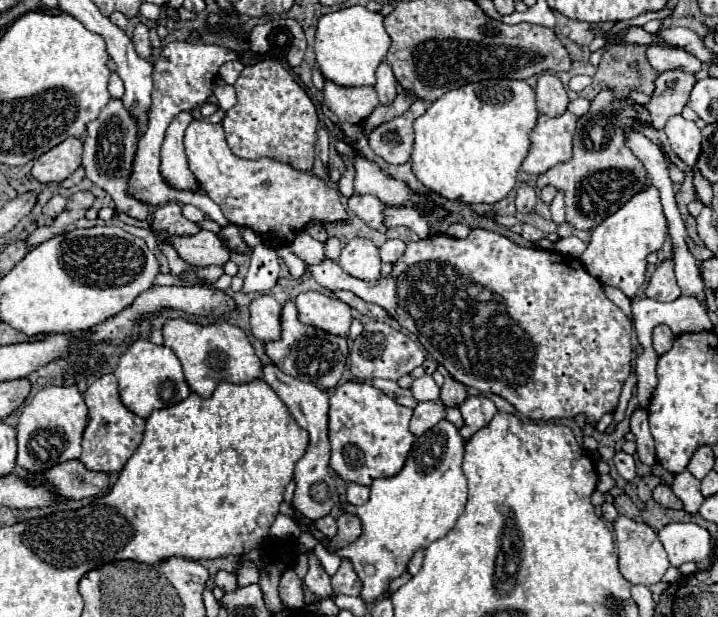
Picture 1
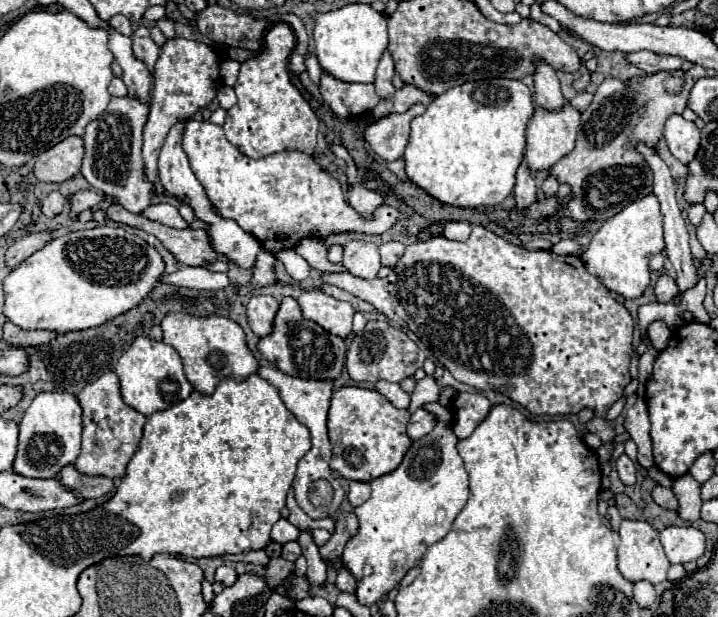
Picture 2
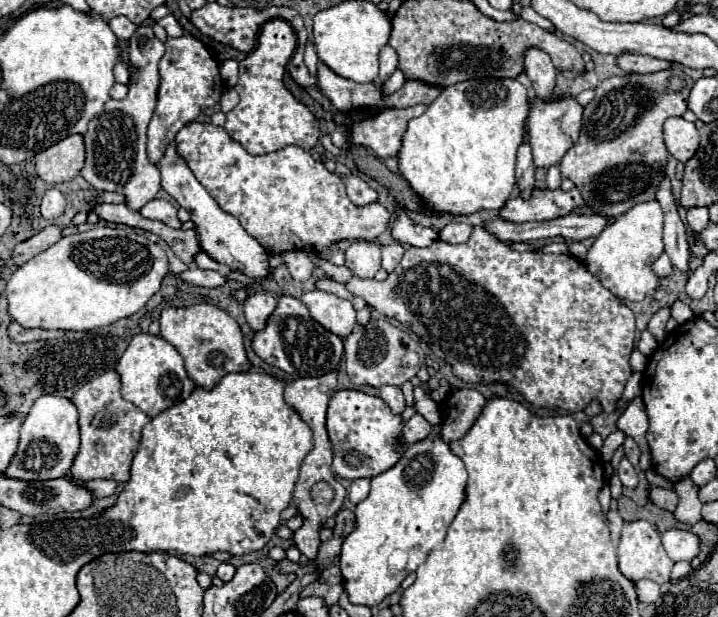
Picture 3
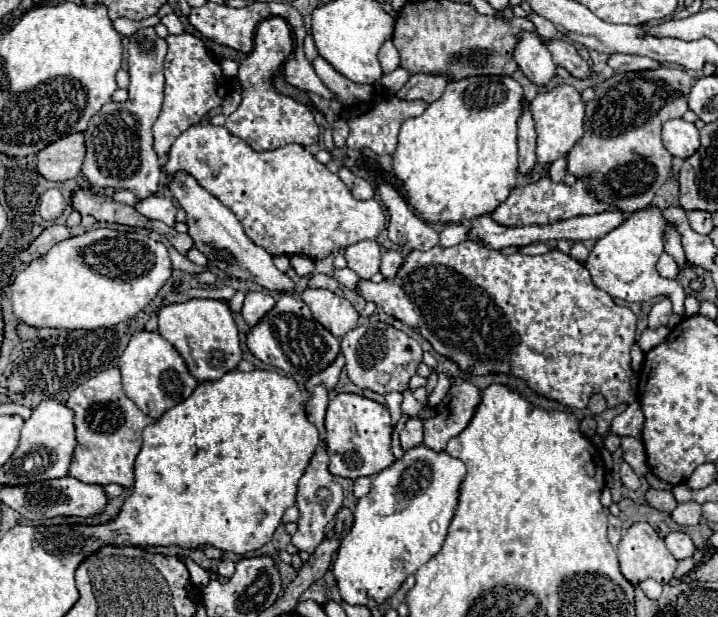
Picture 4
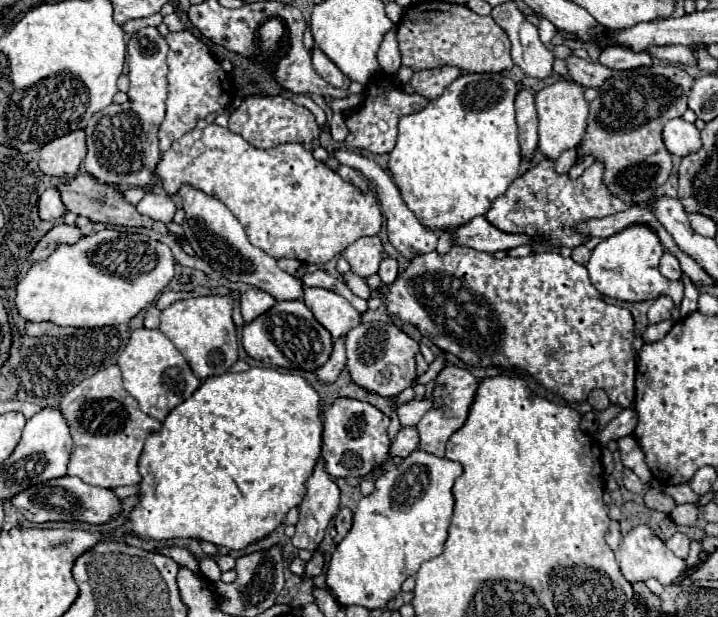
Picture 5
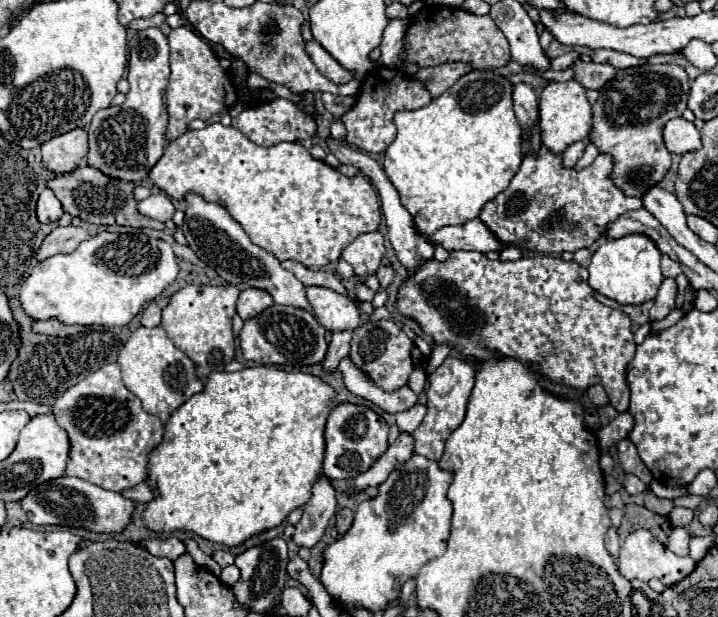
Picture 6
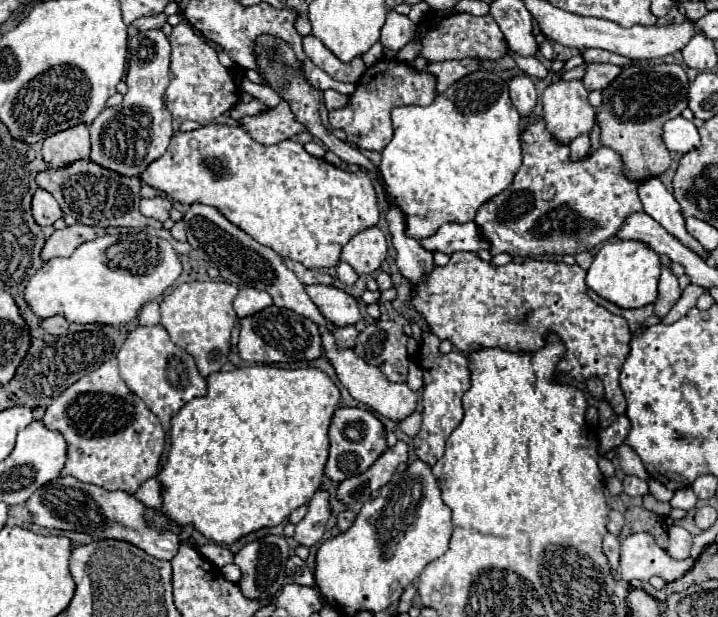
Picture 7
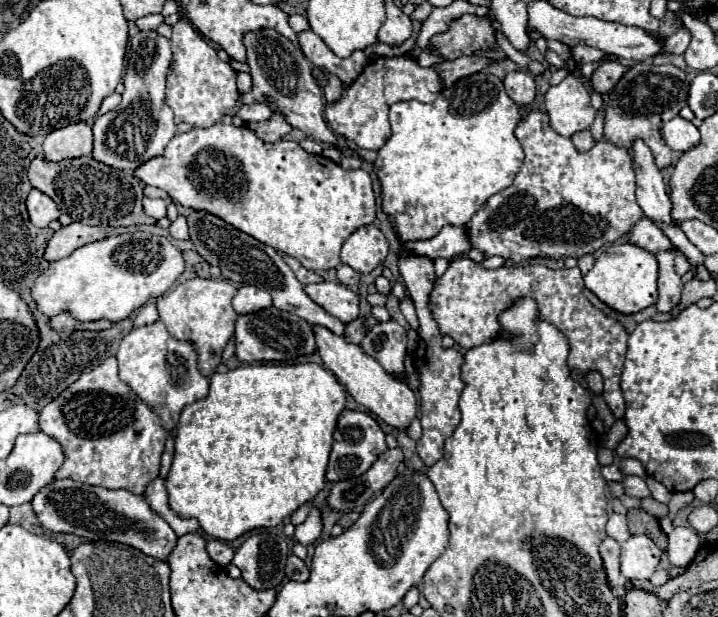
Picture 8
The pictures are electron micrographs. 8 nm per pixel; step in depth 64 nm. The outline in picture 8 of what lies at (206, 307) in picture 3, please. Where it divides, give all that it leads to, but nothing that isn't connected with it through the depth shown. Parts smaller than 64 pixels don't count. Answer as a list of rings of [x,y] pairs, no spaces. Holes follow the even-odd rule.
[[[194,278],[158,298],[160,320],[176,340],[184,340],[194,346],[202,376],[210,376],[222,364],[222,352],[234,334],[234,322],[238,318],[232,308],[234,294],[236,286],[230,280]]]

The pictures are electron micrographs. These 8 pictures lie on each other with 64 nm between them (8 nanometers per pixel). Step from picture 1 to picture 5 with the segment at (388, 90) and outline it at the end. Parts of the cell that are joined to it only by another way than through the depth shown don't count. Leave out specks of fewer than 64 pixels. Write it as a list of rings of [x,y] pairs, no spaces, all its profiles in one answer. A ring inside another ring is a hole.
[[[396,28],[384,36],[382,46],[378,50],[378,62],[386,74],[394,74],[400,68],[400,50],[398,50],[398,40],[396,40]]]

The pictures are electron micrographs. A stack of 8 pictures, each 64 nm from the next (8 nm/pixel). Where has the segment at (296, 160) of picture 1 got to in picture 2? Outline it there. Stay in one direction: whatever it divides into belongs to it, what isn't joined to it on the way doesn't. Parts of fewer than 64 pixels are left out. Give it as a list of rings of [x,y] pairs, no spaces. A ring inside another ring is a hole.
[[[274,24],[264,36],[262,52],[244,62],[234,84],[238,102],[228,110],[224,132],[230,144],[234,144],[248,158],[262,158],[284,150],[298,150],[314,154],[318,136],[318,118],[310,104],[290,82],[288,56],[294,48],[294,34],[286,24]]]

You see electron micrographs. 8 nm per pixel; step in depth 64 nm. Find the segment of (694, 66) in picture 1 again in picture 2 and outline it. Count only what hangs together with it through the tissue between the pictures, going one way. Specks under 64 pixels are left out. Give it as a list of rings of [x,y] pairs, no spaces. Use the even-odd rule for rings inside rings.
[[[632,52],[628,54],[628,60],[636,64],[638,68],[646,70],[648,74],[656,74],[662,70],[690,70],[694,68],[692,62],[680,58],[680,56],[660,56],[656,52]]]

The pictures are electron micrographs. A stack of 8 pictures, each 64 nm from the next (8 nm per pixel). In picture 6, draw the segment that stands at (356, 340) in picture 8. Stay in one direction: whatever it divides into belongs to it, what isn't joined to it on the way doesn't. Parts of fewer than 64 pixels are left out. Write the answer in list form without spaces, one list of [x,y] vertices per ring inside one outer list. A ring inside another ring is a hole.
[[[350,330],[332,334],[328,356],[324,360],[324,370],[326,372],[336,372],[340,360],[344,360],[348,356],[348,352],[350,352],[350,338],[352,338],[352,332]]]

